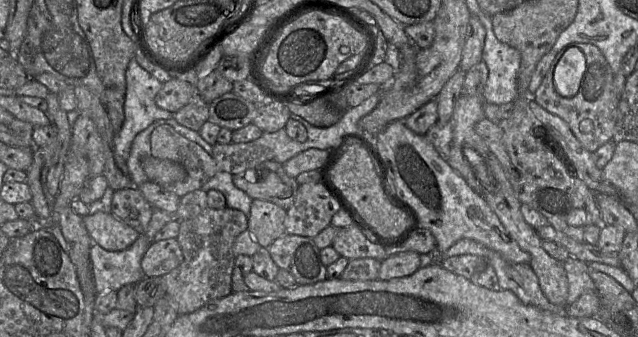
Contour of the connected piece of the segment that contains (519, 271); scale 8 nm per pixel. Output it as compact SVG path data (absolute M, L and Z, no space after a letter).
M460 239L446 252L441 253L441 256L444 259L464 254L486 258L494 268L500 288L512 291L524 304L550 312L564 313L564 307L552 304L544 295L530 264L511 263L500 253L471 239Z

